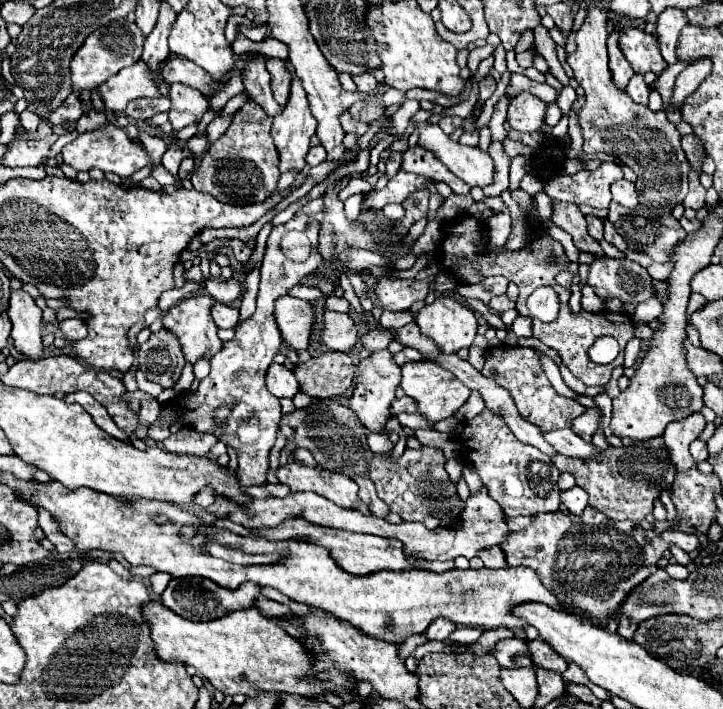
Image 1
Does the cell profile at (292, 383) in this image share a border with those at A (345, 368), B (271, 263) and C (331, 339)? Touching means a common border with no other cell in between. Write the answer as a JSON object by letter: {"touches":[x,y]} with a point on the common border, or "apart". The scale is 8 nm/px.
{"A":{"touches":[298,380]},"B":{"touches":[267,385]},"C":"apart"}

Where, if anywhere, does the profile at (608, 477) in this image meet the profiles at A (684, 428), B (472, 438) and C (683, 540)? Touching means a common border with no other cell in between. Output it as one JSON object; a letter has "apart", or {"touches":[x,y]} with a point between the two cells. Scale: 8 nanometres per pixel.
{"A":{"touches":[669,453]},"B":{"touches":[555,465]},"C":{"touches":[626,519]}}

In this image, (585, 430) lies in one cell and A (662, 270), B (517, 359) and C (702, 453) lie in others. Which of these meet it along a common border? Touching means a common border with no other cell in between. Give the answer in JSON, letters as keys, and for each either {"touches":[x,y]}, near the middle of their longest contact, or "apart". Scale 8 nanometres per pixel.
{"A":"apart","B":{"touches":[577,417]},"C":"apart"}

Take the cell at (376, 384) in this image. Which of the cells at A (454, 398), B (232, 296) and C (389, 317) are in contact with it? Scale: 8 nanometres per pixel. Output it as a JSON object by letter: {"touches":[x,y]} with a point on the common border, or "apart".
{"A":{"touches":[400,375]},"B":"apart","C":"apart"}

